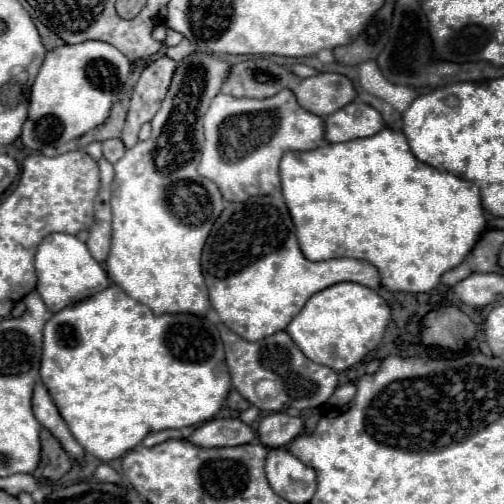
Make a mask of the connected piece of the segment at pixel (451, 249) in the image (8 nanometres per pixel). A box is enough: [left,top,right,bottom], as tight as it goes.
[280,127,486,293]

